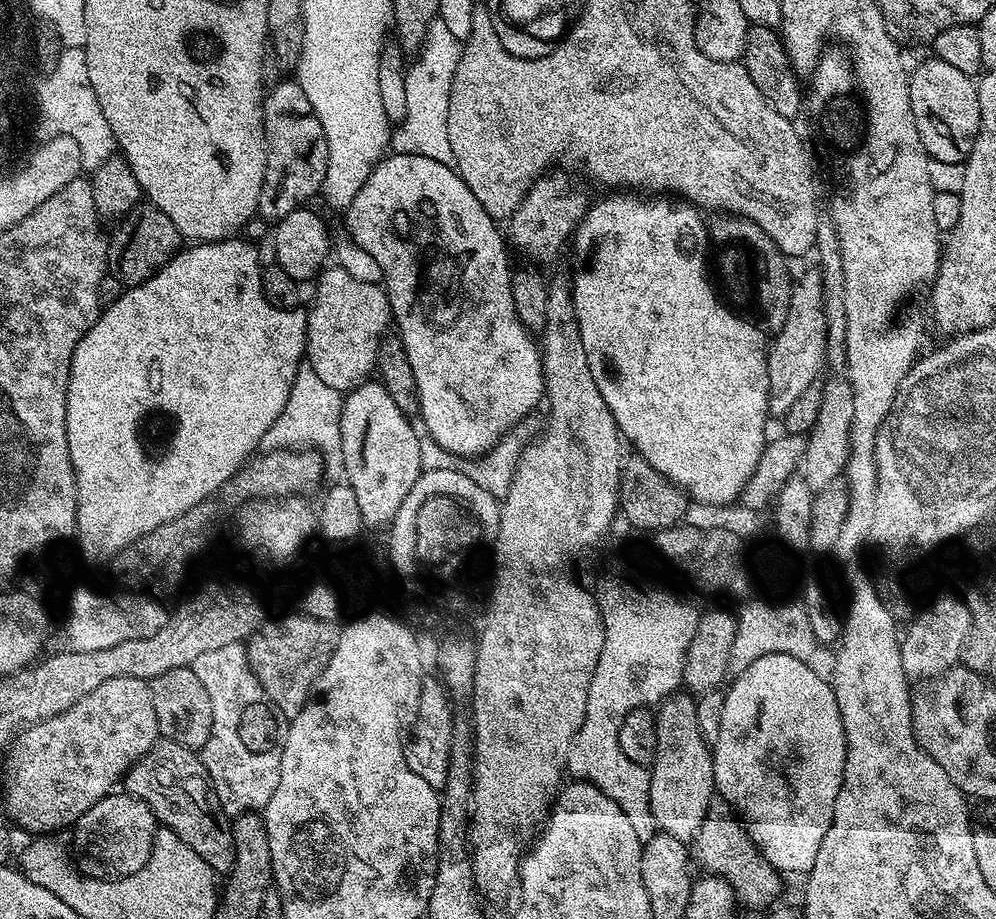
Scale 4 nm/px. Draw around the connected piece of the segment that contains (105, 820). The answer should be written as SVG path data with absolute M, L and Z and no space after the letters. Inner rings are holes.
M123 790L113 791L111 794L107 796L103 796L103 798L97 802L94 806L90 806L90 810L86 810L86 814L82 814L82 818L78 818L74 827L71 829L72 832L72 844L76 847L76 856L74 852L74 864L77 869L85 877L94 879L94 880L107 880L109 878L123 878L126 876L133 876L134 874L138 874L138 870L142 870L146 866L146 862L150 858L150 854L152 853L152 847L154 846L154 842L156 841L156 830L158 827L158 821L156 819L156 815L152 813L150 810L150 806L146 806L146 802L142 802L137 796L130 796L127 792Z

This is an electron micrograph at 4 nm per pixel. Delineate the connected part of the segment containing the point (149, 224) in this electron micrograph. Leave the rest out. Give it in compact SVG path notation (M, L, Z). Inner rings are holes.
M147 202L137 203L135 208L124 213L116 233L111 233L108 242L109 273L124 283L124 286L141 284L149 280L154 273L172 259L182 248L182 237L178 226L162 214L162 210L152 207ZM121 223L121 224L120 224Z

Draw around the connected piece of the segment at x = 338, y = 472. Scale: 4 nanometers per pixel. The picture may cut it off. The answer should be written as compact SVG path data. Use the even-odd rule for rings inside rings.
M302 366L294 378L294 386L290 386L290 398L286 398L286 406L282 406L282 414L270 426L264 435L263 447L268 450L310 450L318 452L324 460L327 475L332 478L344 476L344 455L342 454L342 406L344 396L334 390L334 386L326 386L322 378L310 366Z

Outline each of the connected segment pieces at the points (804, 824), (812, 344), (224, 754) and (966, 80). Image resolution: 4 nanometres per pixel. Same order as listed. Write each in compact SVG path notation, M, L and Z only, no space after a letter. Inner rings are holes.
M766 654L746 667L741 668L736 680L728 688L724 696L724 705L720 708L720 725L716 728L716 744L711 745L712 765L716 779L716 792L719 799L732 807L733 812L747 825L749 836L756 844L756 848L774 866L777 872L800 872L807 874L814 866L814 858L818 858L818 846L822 846L822 838L826 838L826 830L830 830L834 818L834 802L844 777L844 759L846 758L846 738L842 718L838 714L838 702L834 698L834 690L827 679L824 680L812 669L811 663L794 658L790 654Z
M819 271L799 273L792 286L790 314L771 339L767 354L768 411L771 417L787 417L790 407L819 377L828 359L828 315L824 312L824 277ZM773 340L773 341L772 341Z
M243 643L222 646L219 650L201 654L194 658L191 668L194 674L198 674L198 679L210 697L210 710L214 710L210 738L202 750L202 759L216 799L232 818L243 816L245 812L259 813L270 802L270 798L274 798L274 790L278 787L286 731L285 717L276 711L257 682L248 661L247 647Z
M937 58L924 60L916 69L911 69L908 78L910 90L910 110L914 110L914 122L918 126L920 141L929 157L947 164L960 164L967 160L974 138L980 129L980 107L976 93L977 81L962 74L962 70Z

